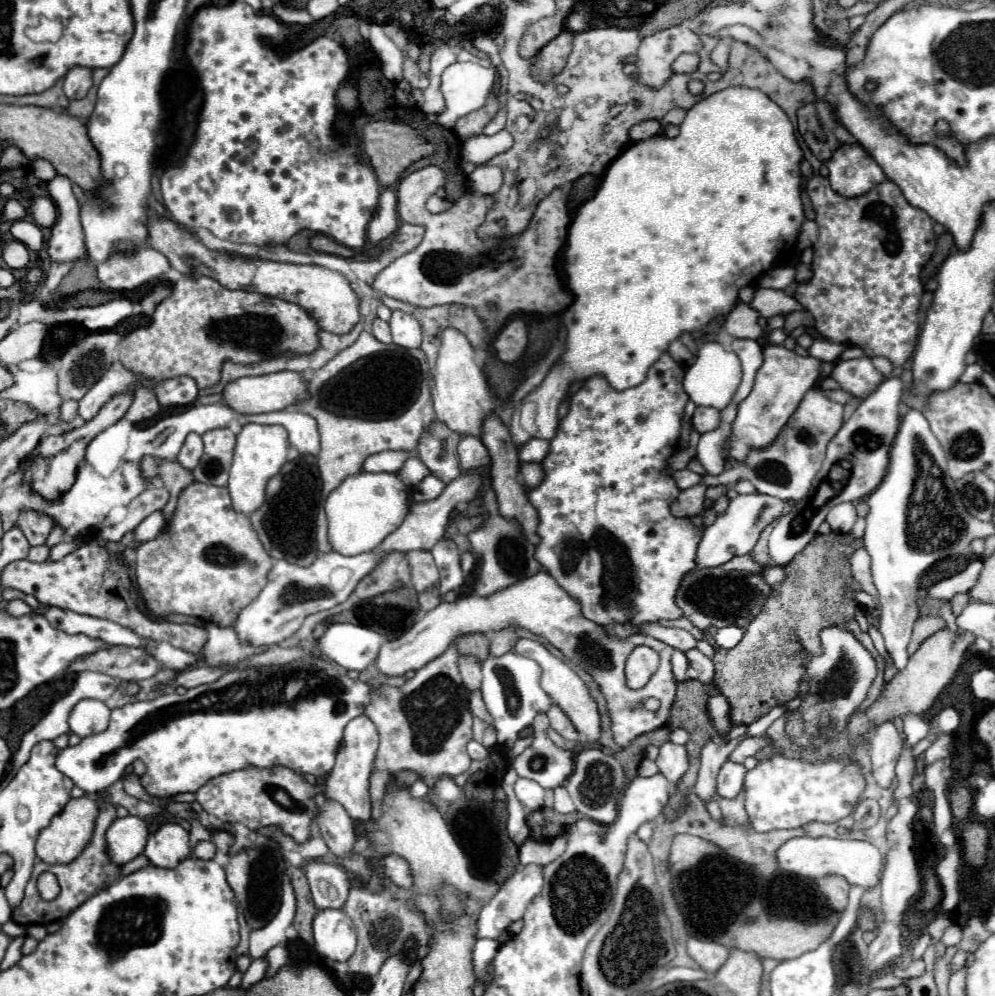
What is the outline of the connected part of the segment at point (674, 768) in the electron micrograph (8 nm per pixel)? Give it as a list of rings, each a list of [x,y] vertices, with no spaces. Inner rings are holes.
[[[665,742],[659,748],[659,756],[657,756],[657,766],[659,772],[673,784],[677,784],[681,780],[681,776],[687,770],[687,750],[685,746],[673,744],[673,742]]]

